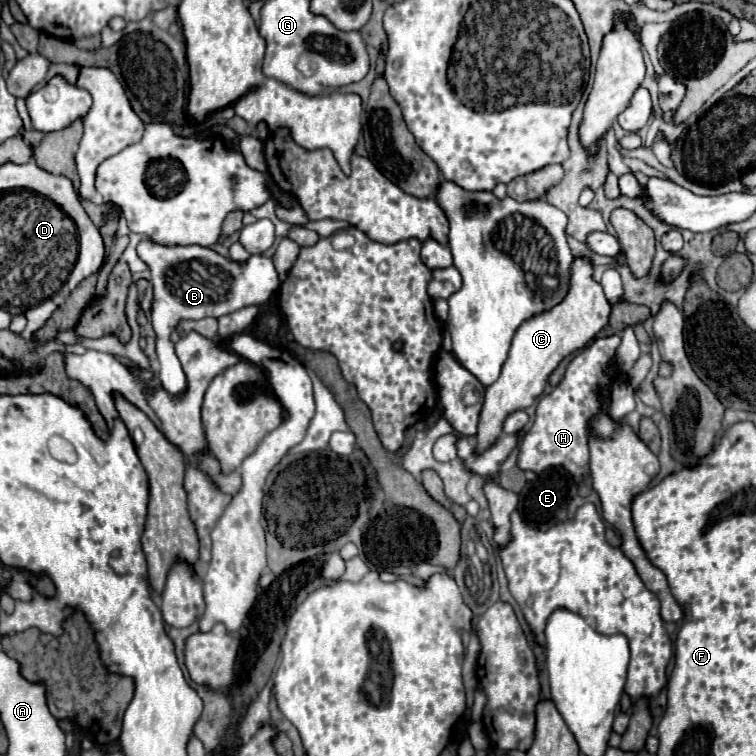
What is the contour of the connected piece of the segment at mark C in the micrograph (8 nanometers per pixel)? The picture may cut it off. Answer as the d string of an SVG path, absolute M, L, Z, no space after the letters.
M574 259L570 291L566 299L550 311L540 313L520 325L514 335L510 355L502 367L500 379L486 387L478 433L474 437L476 453L486 451L488 447L492 447L492 443L496 443L496 439L502 435L504 419L512 411L530 407L544 393L544 381L548 383L548 377L558 367L558 363L570 353L582 349L588 341L592 341L596 333L608 323L608 317L610 303L604 297L602 287L592 279L592 263L588 259Z

